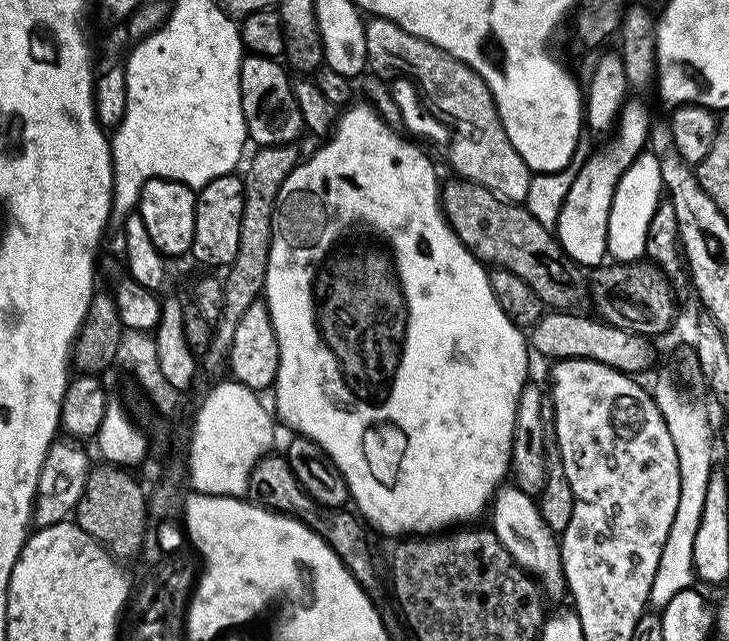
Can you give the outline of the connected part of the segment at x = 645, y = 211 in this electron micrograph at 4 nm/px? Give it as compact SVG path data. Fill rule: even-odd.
M651 150L640 152L620 176L614 198L611 199L610 217L607 223L607 248L608 256L615 263L628 263L645 257L650 220L663 194L660 160Z

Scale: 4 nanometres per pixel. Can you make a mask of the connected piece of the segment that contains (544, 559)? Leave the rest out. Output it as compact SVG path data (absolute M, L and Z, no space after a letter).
M508 482L497 491L490 508L490 516L491 512L490 527L502 542L502 546L506 546L510 558L514 558L530 573L549 601L565 599L566 585L560 557L560 541L557 533L552 532L542 518L540 504L515 484Z

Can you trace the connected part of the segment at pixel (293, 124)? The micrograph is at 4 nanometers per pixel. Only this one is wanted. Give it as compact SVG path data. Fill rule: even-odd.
M245 55L240 64L240 93L248 139L253 145L269 148L275 144L296 144L299 141L305 126L298 98L294 98L293 83L289 69L279 59Z

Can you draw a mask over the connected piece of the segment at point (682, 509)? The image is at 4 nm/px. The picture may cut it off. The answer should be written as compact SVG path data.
M664 378L652 386L653 400L667 423L670 436L678 452L679 500L675 517L672 519L670 534L659 559L658 573L651 586L649 603L662 610L670 600L684 589L689 589L696 580L693 564L694 536L698 530L706 488L712 473L712 430L705 408L698 402L680 398L675 388Z

